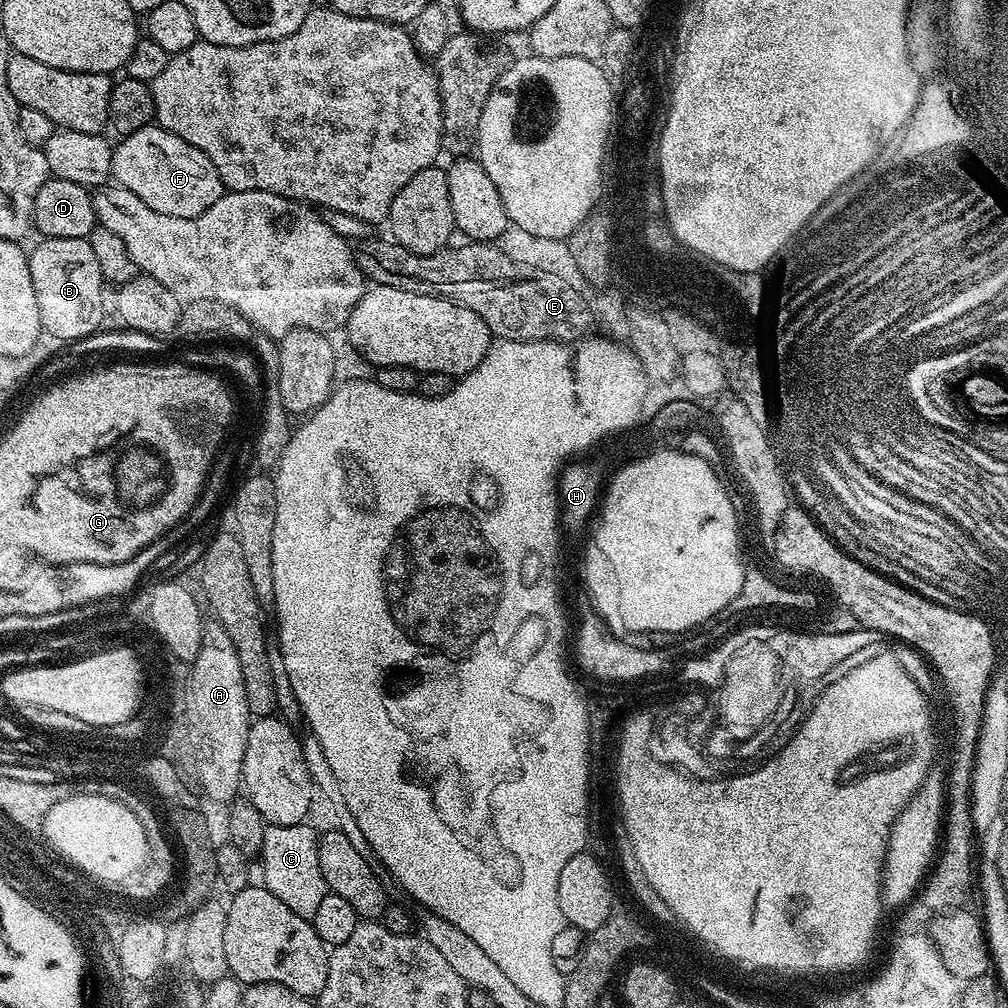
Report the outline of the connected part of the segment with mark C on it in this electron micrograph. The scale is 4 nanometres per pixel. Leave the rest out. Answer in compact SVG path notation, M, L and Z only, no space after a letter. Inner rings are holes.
M308 822L278 826L277 824L265 827L264 845L259 854L264 860L263 887L274 894L274 898L282 898L294 914L311 918L322 903L322 898L329 893L328 883L322 874L320 865L320 841L317 829Z

